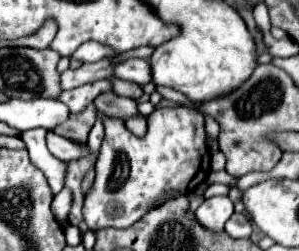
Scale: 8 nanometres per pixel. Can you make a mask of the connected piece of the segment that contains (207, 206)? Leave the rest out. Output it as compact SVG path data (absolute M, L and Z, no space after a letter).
M211 197L205 199L195 211L197 221L209 231L223 233L227 219L233 215L233 201L229 197Z

